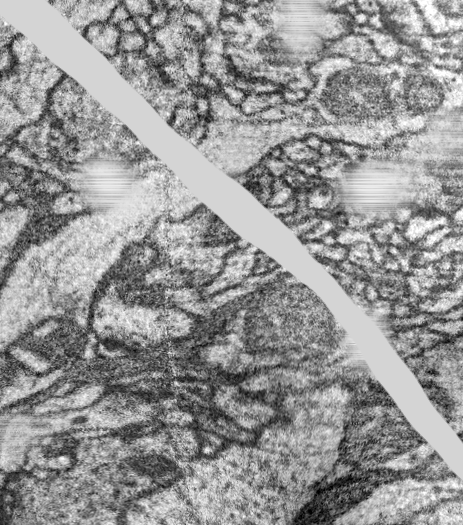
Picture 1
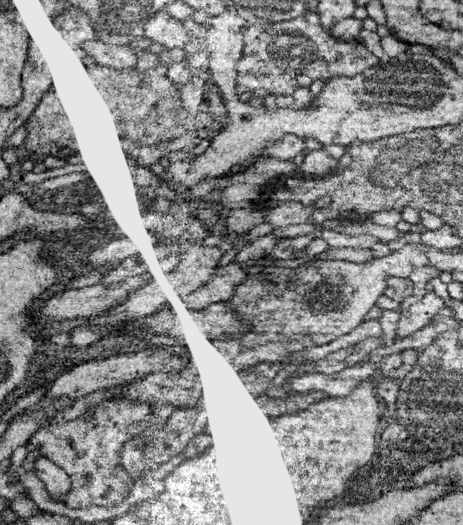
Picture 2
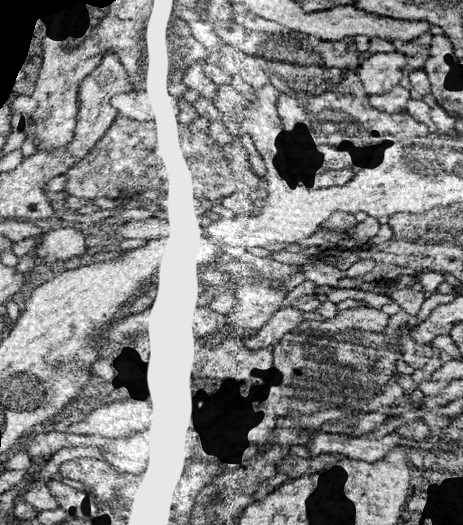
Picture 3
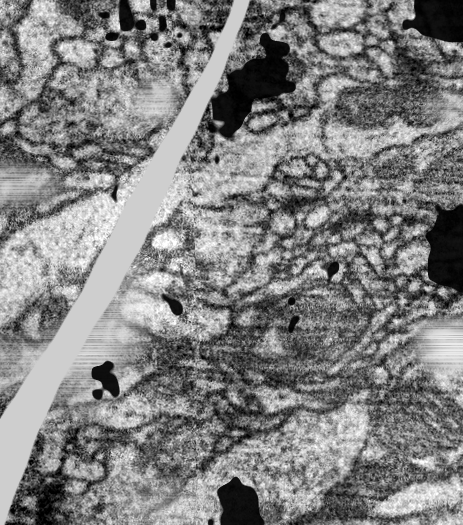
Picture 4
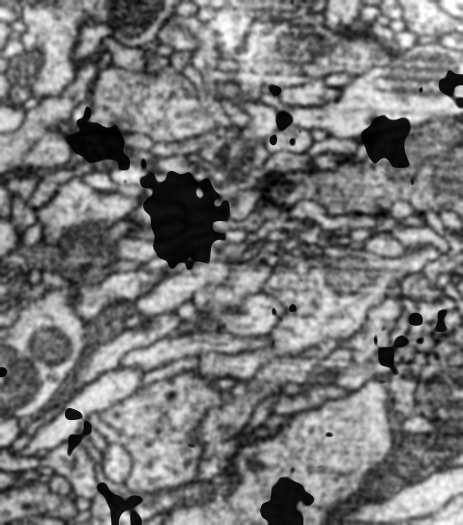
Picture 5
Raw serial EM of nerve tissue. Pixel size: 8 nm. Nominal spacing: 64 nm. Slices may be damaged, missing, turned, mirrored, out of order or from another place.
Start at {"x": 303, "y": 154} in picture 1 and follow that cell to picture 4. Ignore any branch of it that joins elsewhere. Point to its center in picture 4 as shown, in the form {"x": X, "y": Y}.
{"x": 296, "y": 169}

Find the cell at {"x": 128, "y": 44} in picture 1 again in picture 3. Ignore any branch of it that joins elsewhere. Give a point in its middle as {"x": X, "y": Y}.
{"x": 187, "y": 112}

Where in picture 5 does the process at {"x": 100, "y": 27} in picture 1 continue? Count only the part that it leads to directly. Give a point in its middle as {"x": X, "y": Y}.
{"x": 134, "y": 59}

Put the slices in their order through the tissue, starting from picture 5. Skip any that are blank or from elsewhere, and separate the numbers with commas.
5, 2, 3, 4, 1

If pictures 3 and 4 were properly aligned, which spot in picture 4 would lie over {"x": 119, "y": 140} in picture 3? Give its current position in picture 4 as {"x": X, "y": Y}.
{"x": 65, "y": 86}

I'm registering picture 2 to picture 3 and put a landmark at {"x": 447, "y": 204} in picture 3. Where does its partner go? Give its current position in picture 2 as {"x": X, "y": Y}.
{"x": 398, "y": 135}

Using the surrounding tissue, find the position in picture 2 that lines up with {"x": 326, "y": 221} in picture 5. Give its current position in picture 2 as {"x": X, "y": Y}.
{"x": 311, "y": 226}

